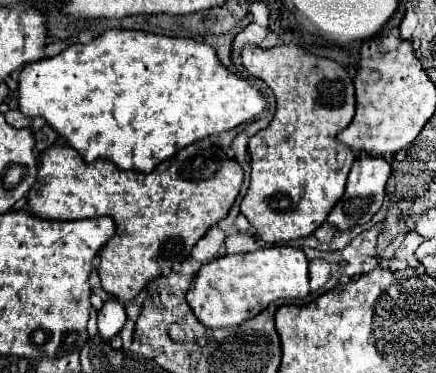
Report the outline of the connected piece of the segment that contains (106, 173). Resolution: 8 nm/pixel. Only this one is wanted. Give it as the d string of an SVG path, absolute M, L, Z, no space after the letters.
M200 140L176 152L176 156L160 162L154 172L118 170L108 160L84 162L82 156L70 146L52 146L42 154L38 180L28 192L28 208L32 214L46 220L78 220L84 216L110 216L116 222L114 238L100 252L100 282L102 288L118 300L132 300L154 278L172 270L174 262L190 256L194 244L206 234L210 226L224 220L240 194L244 172L240 164L226 156L226 152L210 140Z

